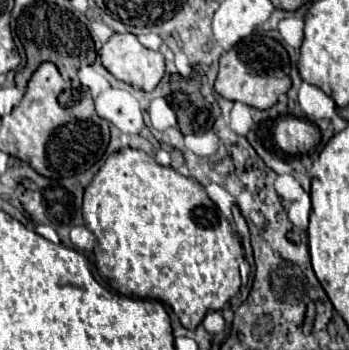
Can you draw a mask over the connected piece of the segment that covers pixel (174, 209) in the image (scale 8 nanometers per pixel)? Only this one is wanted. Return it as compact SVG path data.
M124 148L106 158L84 192L82 214L86 228L98 240L95 258L102 279L124 296L162 300L188 330L196 330L208 312L222 310L240 290L242 278L238 268L244 252L228 218L206 196L202 184L182 176L174 168L160 166L144 150Z

